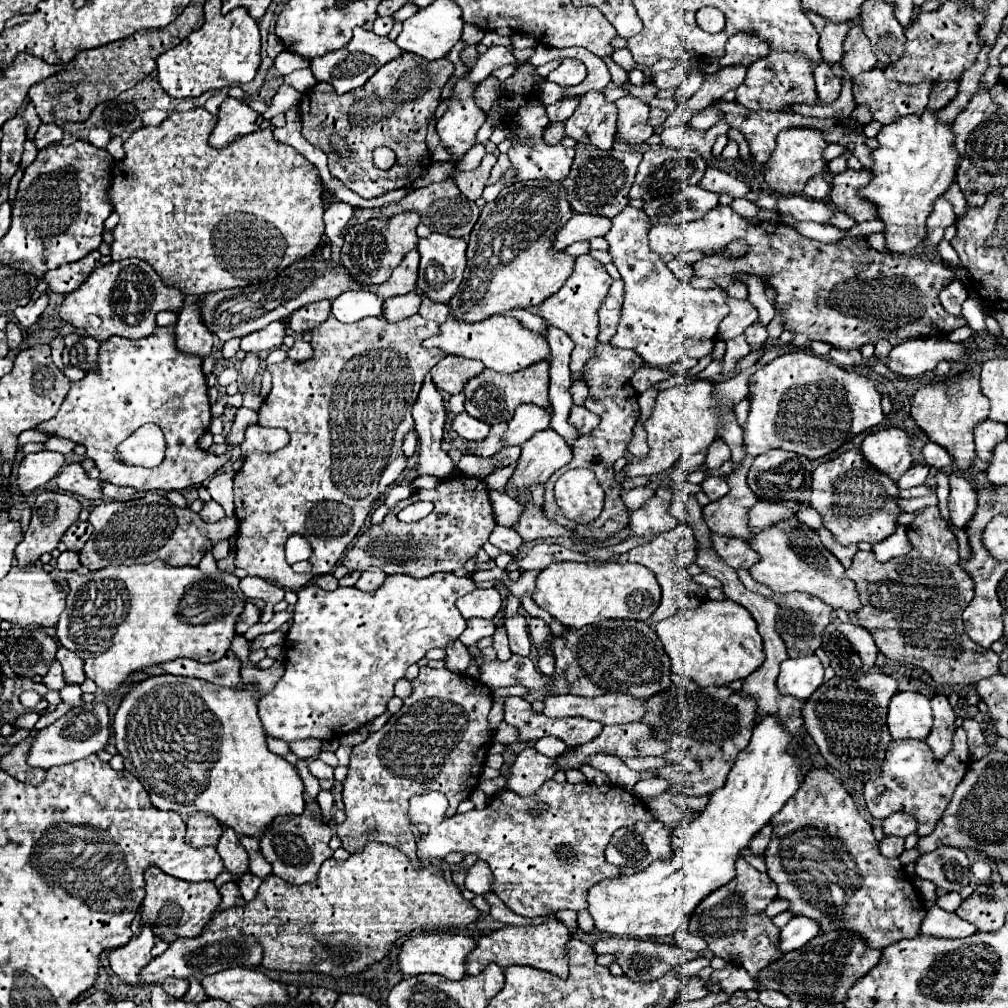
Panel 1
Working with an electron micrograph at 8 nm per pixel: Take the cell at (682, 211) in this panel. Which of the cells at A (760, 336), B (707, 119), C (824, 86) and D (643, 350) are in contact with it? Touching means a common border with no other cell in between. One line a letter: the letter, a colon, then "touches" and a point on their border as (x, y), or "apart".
A: apart
B: apart
C: apart
D: touches (647, 217)

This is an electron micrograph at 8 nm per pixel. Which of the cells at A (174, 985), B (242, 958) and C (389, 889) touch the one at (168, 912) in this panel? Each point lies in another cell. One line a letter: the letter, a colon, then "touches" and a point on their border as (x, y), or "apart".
A: apart
B: touches (188, 937)
C: touches (210, 920)

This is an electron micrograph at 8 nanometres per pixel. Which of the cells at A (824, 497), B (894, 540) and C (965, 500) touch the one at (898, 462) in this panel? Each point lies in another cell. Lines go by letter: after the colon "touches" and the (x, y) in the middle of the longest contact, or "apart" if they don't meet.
A: touches (874, 466)
B: apart
C: apart

